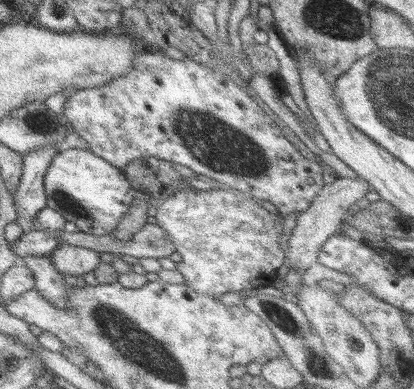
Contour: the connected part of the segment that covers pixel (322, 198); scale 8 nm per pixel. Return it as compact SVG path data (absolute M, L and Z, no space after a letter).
M337 177L333 182L323 184L317 196L307 206L307 209L297 214L296 226L293 227L291 234L289 234L286 254L289 258L289 271L297 270L301 273L309 265L314 264L321 244L339 229L341 221L347 215L347 209L352 209L356 201L364 198L367 191L370 190L370 185L361 178Z

